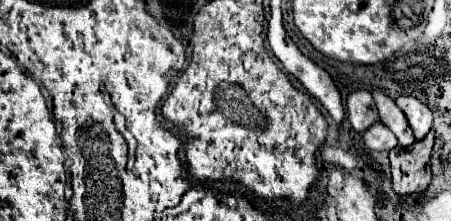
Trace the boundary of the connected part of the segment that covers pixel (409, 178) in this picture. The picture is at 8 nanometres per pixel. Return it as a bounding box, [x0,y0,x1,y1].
[389,131,435,197]

